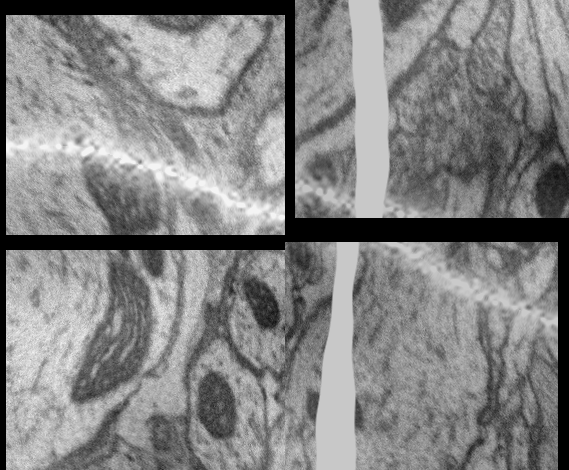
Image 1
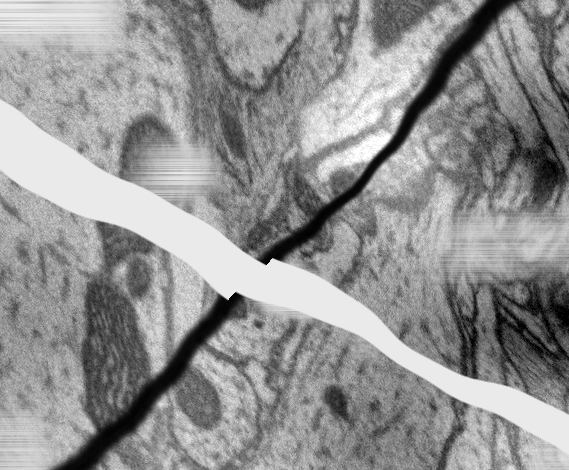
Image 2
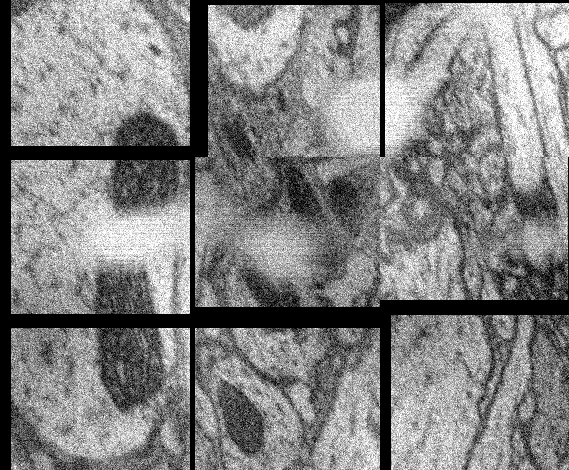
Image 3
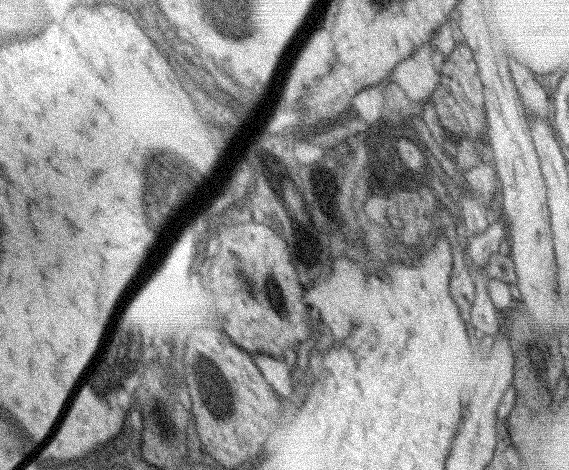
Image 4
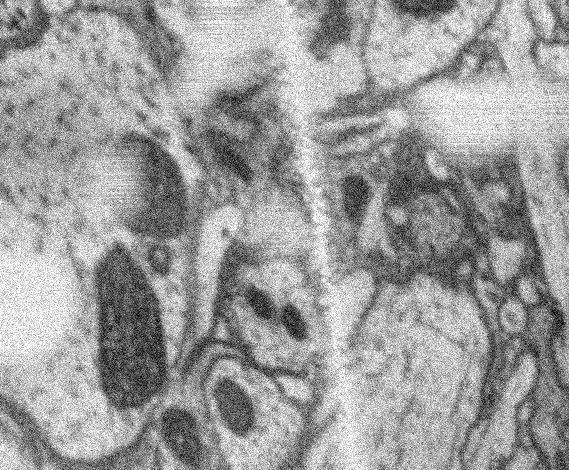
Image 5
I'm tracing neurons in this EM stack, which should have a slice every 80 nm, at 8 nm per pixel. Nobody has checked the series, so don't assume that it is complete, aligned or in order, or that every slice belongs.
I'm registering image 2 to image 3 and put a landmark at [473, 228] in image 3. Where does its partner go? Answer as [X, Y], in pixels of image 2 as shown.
[469, 211]

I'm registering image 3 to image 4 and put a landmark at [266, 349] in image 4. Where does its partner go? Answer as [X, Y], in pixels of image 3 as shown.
[294, 376]

